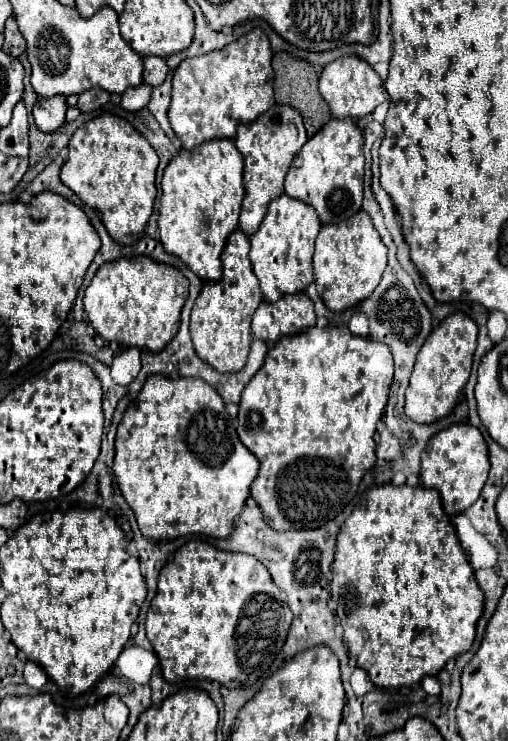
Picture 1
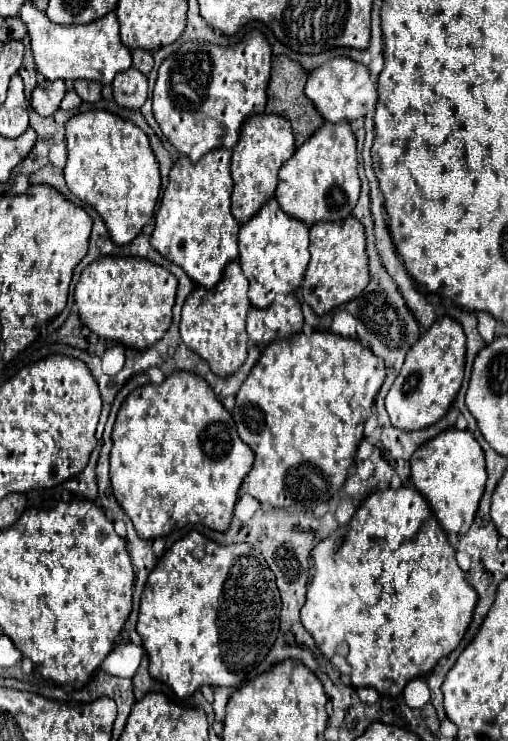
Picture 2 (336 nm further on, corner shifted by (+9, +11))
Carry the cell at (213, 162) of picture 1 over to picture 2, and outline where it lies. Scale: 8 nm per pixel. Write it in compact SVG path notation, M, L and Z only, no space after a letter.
M228 149L208 151L198 163L192 163L188 157L178 157L170 171L170 183L164 191L162 203L156 213L154 233L150 235L152 247L166 257L168 261L180 265L184 273L202 287L214 287L226 269L228 263L238 259L238 229L240 223L230 213L230 195L232 195L232 177L230 177L230 157Z

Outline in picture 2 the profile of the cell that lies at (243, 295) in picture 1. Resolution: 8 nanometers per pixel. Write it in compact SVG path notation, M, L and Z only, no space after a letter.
M234 261L226 267L224 277L218 285L214 285L212 289L196 287L194 293L190 293L182 307L180 337L192 351L196 351L202 359L208 361L210 369L216 375L220 377L234 375L246 361L248 337L244 331L244 323L248 311L250 311L248 279L242 273L240 263Z

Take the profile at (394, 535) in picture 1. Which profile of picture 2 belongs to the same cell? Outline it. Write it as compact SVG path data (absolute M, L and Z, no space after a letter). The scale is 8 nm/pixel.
M412 487L378 489L362 501L348 525L338 527L312 549L308 597L300 617L322 657L346 675L354 689L370 687L380 695L396 697L408 681L426 677L442 657L458 647L472 621L476 599L426 499Z

